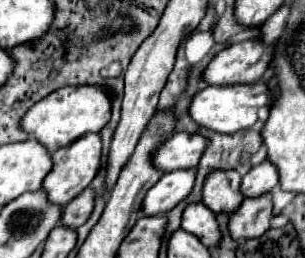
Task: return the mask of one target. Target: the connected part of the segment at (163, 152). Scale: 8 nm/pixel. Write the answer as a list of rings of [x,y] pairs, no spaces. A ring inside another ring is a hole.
[[[179,132],[179,134],[173,134],[173,138],[167,138],[165,142],[161,142],[161,146],[155,148],[151,160],[153,160],[153,166],[161,172],[189,170],[197,166],[201,158],[201,150],[205,150],[203,136]]]

